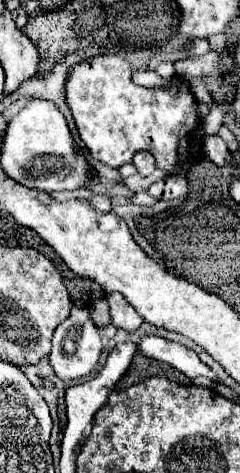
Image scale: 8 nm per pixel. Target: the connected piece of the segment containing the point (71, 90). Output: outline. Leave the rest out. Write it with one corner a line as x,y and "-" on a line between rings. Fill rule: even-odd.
97,55
83,59
75,63
65,81
65,99
71,109
73,121
77,125
79,137
85,143
89,155
107,165
107,167
121,167
129,163
129,157
137,149
147,149
155,155
157,165
165,173
173,173
175,163
177,163
177,143
179,139
193,135
193,131
199,125
199,115
197,115
197,101
189,93
189,87
181,81
177,81
171,89
145,89
139,87
131,81
131,67
129,63
119,57
119,55

